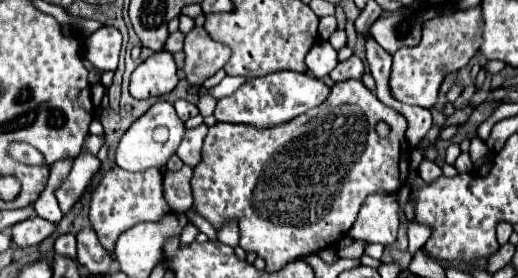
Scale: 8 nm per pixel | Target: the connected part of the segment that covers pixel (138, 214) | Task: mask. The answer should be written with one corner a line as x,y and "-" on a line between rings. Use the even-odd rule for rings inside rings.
112,168
102,182
92,192
90,202
90,222
98,234
100,244
112,252
114,242
122,232
144,220
160,220
168,212
168,204
162,196
162,174
158,168
144,172
128,172
122,168

